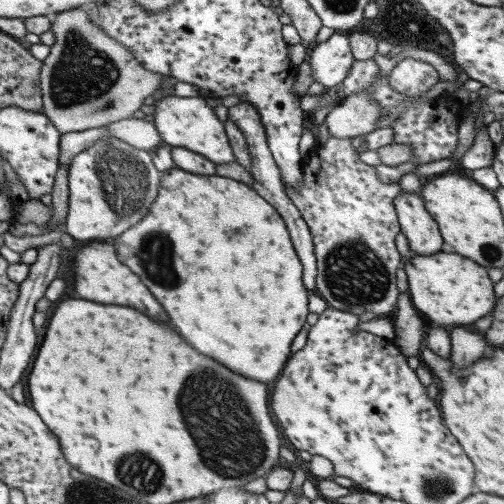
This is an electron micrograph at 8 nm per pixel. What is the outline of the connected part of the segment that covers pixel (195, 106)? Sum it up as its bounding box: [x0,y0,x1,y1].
[152,96,235,164]

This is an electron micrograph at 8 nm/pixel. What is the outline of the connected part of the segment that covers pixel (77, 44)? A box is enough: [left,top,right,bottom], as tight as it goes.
[40,6,163,132]

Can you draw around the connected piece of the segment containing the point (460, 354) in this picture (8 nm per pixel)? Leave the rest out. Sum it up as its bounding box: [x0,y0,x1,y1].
[451,326,486,368]

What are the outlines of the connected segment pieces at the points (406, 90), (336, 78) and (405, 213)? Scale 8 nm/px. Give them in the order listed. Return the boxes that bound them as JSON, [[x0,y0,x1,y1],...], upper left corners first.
[[386,58,439,95],[305,32,353,90],[393,192,443,256]]

